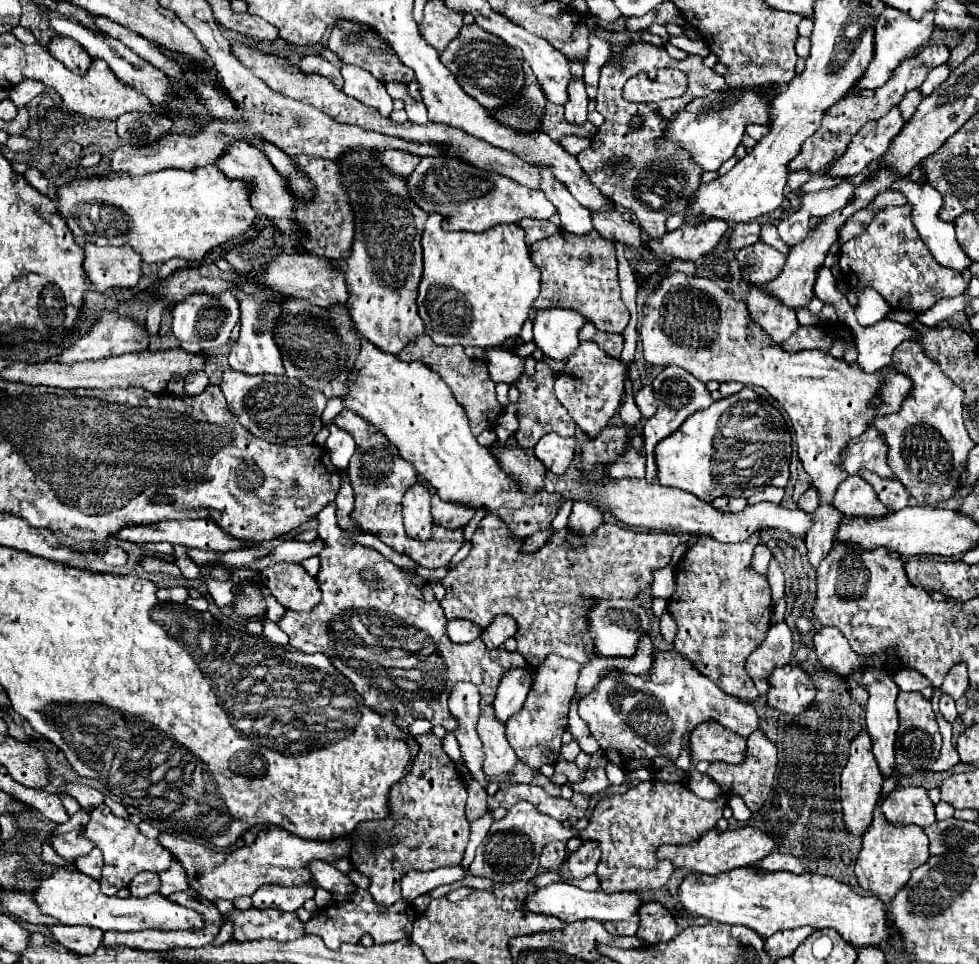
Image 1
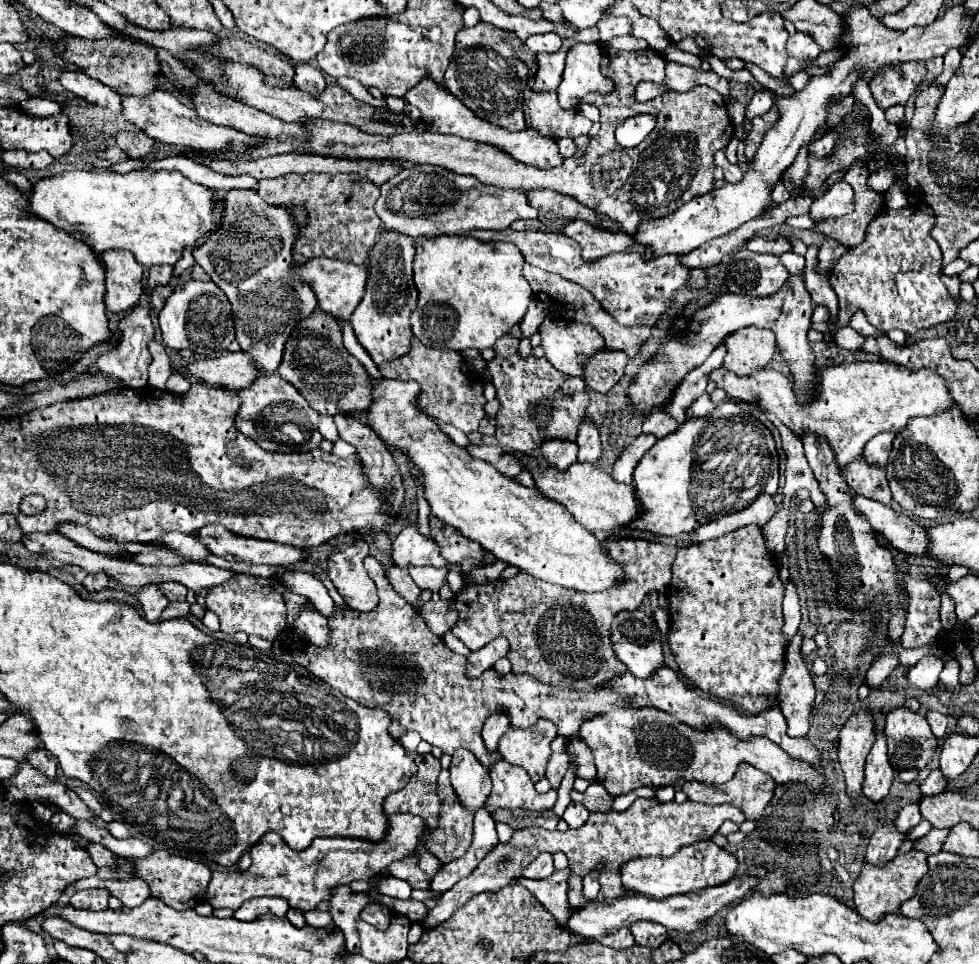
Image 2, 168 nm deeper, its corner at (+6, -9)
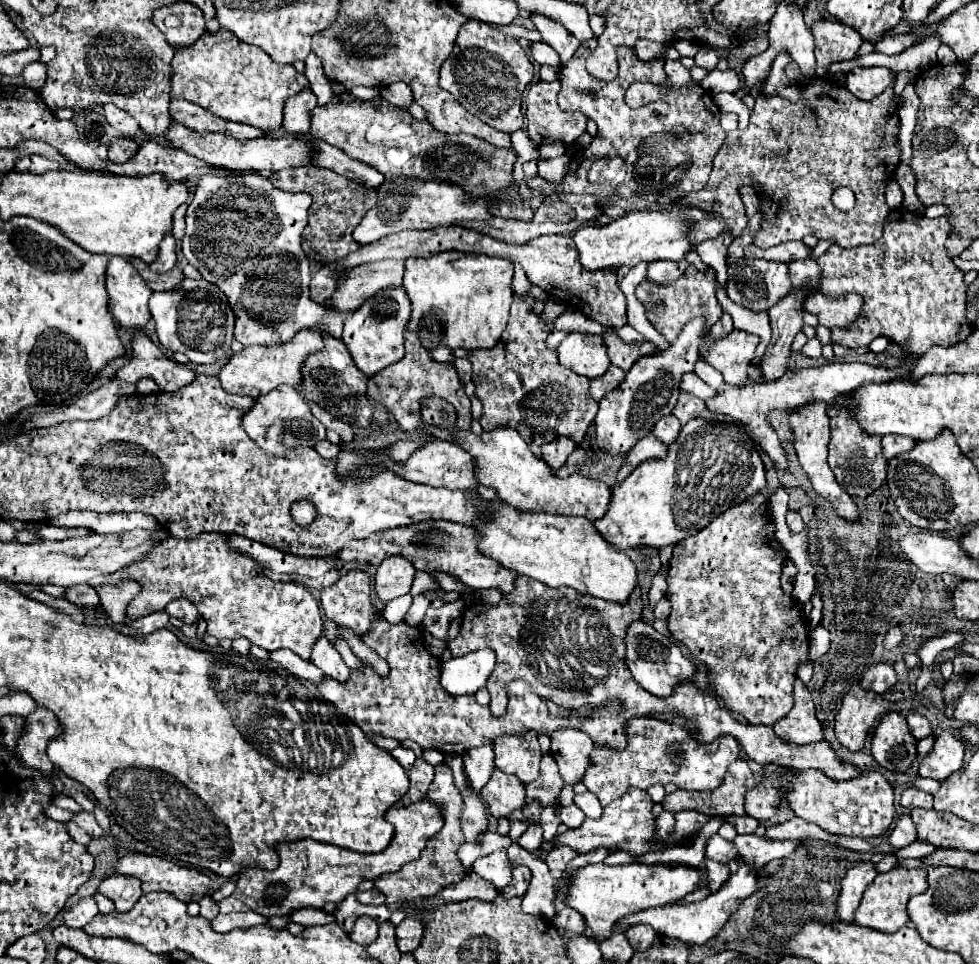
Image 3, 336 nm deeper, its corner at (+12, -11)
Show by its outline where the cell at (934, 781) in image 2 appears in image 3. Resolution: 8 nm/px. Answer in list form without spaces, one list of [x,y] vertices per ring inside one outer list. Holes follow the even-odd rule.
[[[908,787],[908,789],[904,789],[900,803],[902,803],[906,809],[914,809],[914,807],[932,809],[932,801],[934,801],[934,797],[932,797],[930,793],[920,791],[920,789],[916,789],[916,787]]]

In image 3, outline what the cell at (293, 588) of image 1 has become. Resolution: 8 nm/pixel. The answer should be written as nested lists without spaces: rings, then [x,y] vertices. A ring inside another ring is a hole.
[[[320,635],[320,637],[316,639],[316,643],[314,643],[314,647],[312,647],[310,661],[312,661],[316,667],[320,667],[326,675],[330,675],[330,677],[334,677],[334,679],[338,679],[338,681],[346,679],[346,675],[348,675],[348,671],[350,671],[350,669],[346,667],[346,663],[342,661],[340,653],[336,651],[336,647],[326,639],[326,635]]]

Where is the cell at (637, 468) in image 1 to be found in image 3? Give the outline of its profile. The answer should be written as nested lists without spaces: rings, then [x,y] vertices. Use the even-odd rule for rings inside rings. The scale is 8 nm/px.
[[[648,433],[646,437],[642,437],[626,455],[624,459],[624,465],[620,467],[618,471],[618,477],[616,481],[622,483],[642,461],[648,461],[648,459],[654,459],[654,457],[666,457],[666,445],[656,439],[652,433]]]

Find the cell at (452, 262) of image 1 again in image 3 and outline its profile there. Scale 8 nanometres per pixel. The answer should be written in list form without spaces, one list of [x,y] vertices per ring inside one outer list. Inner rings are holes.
[[[442,251],[432,257],[408,257],[404,289],[412,301],[410,329],[420,335],[440,339],[450,349],[494,347],[506,329],[512,295],[512,259],[488,257],[478,253]]]

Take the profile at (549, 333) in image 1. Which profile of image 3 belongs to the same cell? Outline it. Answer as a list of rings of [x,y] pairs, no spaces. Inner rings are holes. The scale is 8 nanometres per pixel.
[[[581,332],[568,333],[558,345],[558,361],[560,365],[564,363],[566,369],[584,377],[604,375],[610,365],[602,337]]]

